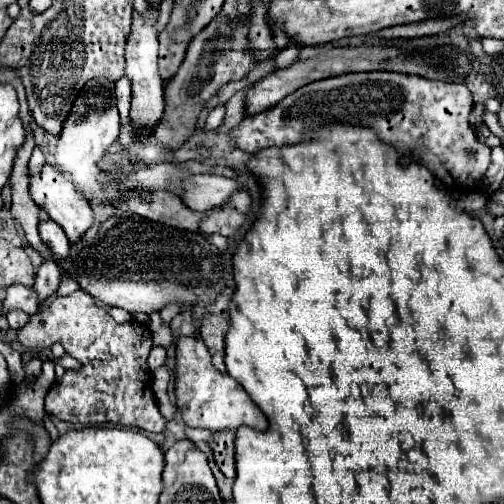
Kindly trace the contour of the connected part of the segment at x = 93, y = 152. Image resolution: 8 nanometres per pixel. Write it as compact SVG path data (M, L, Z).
M104 77L92 79L84 85L82 93L78 95L72 113L64 121L62 135L58 137L58 145L54 149L54 157L58 163L58 171L62 171L70 181L76 185L76 189L90 199L96 205L112 205L110 197L114 195L112 189L102 189L100 183L96 181L100 167L96 165L98 159L102 159L102 143L114 143L120 125L118 125L118 109L116 109L116 93L114 93L116 83L108 81Z

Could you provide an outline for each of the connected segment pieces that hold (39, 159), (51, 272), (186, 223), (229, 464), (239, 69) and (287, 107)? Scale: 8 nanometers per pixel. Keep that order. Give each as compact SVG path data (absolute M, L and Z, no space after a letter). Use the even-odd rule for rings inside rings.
M36 145L34 151L32 151L32 157L30 157L30 165L28 165L28 169L30 169L32 175L36 175L36 173L40 173L42 165L44 165L44 153L42 153L40 147Z
M44 260L36 275L36 283L32 285L32 289L36 289L36 295L40 297L40 303L44 303L52 293L56 293L60 279L62 279L62 271L56 269L54 262Z
M122 189L118 201L118 209L126 209L150 221L188 231L198 231L198 223L204 217L204 213L190 211L178 197L172 197L164 191L140 193L132 189Z
M224 431L224 433L214 433L212 439L208 441L212 453L214 453L214 461L218 465L218 469L234 479L236 477L236 461L234 461L234 433L232 431Z
M216 17L204 31L200 31L198 37L192 39L184 63L180 65L178 73L164 89L166 111L160 125L156 127L156 137L162 141L162 145L168 145L168 149L178 151L192 137L198 113L204 109L202 103L210 101L224 83L242 79L244 73L248 73L256 65L252 53L246 51L248 27L250 27L250 17L246 25L240 25L240 29L236 27L236 31L232 31L230 23L228 25L226 21L220 23L220 17Z
M346 73L308 83L284 97L276 107L246 115L240 125L230 131L230 137L234 147L256 153L266 147L300 143L304 139L304 129L316 129L334 121L350 121L354 125L374 127L380 139L396 149L412 151L412 155L444 185L472 189L480 185L490 165L490 147L480 143L468 125L470 111L472 93L466 85L432 81L406 73Z

